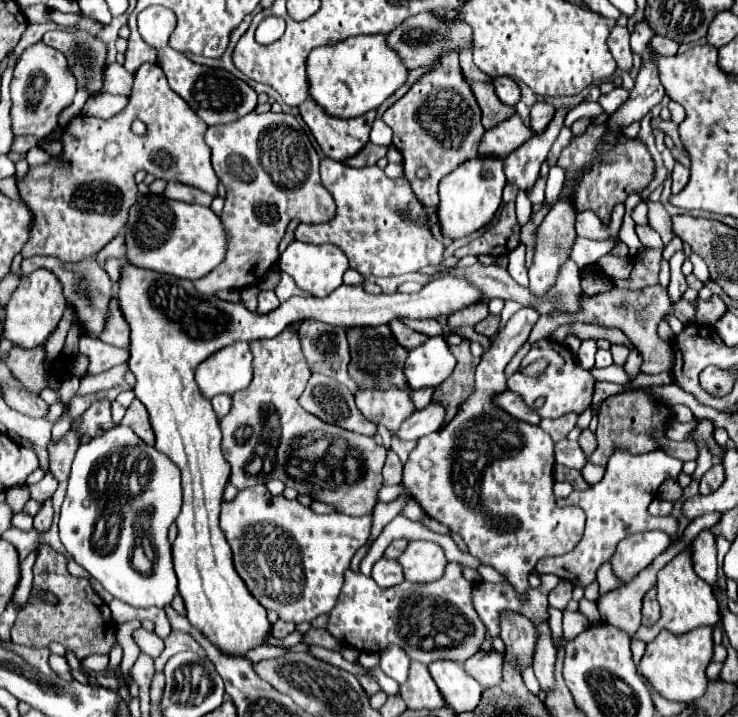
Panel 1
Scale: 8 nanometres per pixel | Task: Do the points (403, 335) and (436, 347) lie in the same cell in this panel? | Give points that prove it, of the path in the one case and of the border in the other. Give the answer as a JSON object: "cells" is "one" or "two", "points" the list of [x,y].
{"cells":"two","points":[[408,351],[412,350],[413,348],[419,347],[421,344],[424,344],[424,341],[427,341],[428,337]]}

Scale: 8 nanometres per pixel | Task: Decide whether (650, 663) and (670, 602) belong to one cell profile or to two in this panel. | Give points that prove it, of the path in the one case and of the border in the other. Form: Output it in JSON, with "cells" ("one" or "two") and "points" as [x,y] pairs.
{"cells":"two","points":[[646,645],[651,643],[662,629],[667,629],[673,632],[673,634],[681,635],[692,632],[695,628],[699,628],[699,626],[704,626]]}

